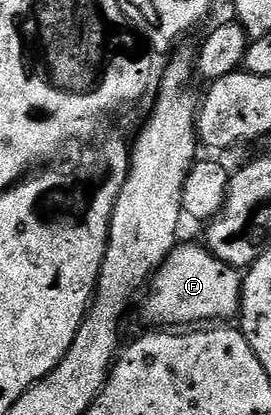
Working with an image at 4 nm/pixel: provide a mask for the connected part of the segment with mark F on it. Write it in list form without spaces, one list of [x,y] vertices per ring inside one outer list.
[[[176,243],[149,281],[143,300],[143,320],[147,326],[203,326],[208,322],[227,322],[238,317],[239,303],[243,297],[243,276],[240,269],[218,260],[202,243]]]

